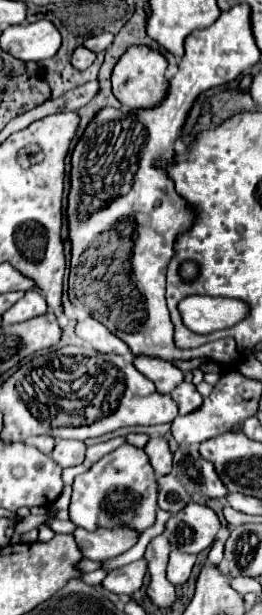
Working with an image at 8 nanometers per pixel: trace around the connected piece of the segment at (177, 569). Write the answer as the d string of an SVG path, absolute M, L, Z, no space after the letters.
M177 549L171 551L169 555L169 563L167 563L167 579L173 585L181 585L189 579L191 575L191 567L195 563L195 557L189 553L181 553Z

